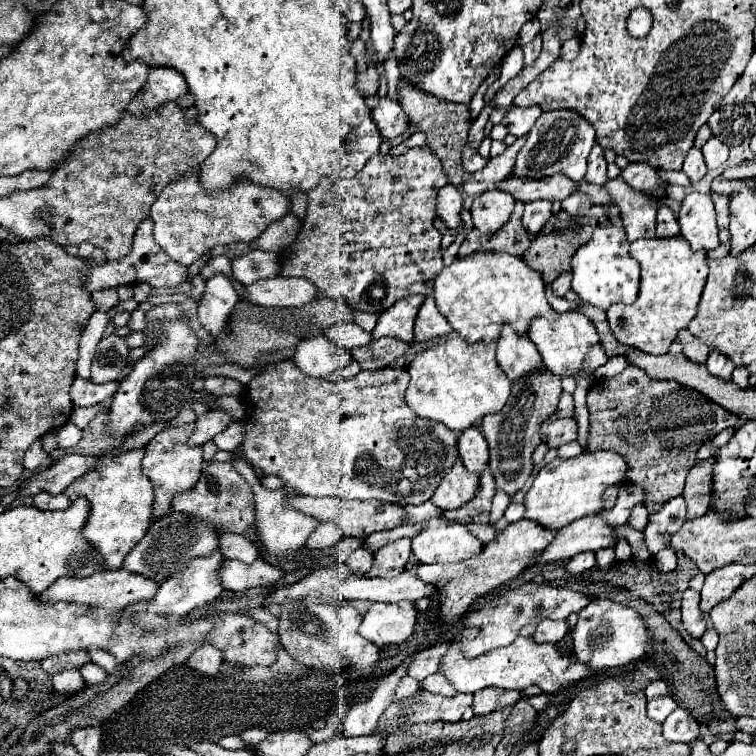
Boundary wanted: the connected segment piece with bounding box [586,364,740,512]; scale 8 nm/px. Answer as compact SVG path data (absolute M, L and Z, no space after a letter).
M632 364L614 378L596 382L588 390L586 402L590 410L586 450L612 450L622 454L628 460L626 482L646 490L648 512L658 512L662 504L680 496L700 446L726 428L738 428L740 420L696 390L672 380L652 380Z

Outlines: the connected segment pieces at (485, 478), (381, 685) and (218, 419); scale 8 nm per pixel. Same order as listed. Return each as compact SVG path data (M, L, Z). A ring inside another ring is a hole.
M486 468L482 474L482 488L480 492L476 494L476 498L472 502L468 502L466 506L462 506L462 510L450 510L450 512L444 512L444 516L448 520L454 520L454 522L460 522L460 524L482 524L482 522L488 522L488 516L490 516L490 504L492 504L492 498L494 498L494 478L490 474L490 468Z
M414 656L406 658L398 668L394 668L390 674L386 674L378 682L378 686L372 692L372 696L366 702L356 704L348 712L346 722L344 722L344 734L346 736L366 736L378 726L378 718L382 716L386 706L390 706L394 702L396 688L400 684L400 680L406 676L408 666L410 666L412 660L414 660Z
M208 410L204 416L200 416L196 420L196 430L190 436L188 444L190 446L204 446L206 442L210 442L218 432L222 432L228 424L232 422L230 414L226 414L224 410Z

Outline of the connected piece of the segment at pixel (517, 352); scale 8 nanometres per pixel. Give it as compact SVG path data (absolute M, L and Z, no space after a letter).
M510 326L502 328L496 350L498 366L510 382L524 378L526 374L542 370L542 358L528 336L518 336Z

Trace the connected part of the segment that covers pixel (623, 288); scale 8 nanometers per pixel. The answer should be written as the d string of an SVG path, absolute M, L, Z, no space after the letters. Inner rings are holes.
M598 226L592 240L578 248L572 258L572 290L580 296L582 302L596 308L608 310L612 304L632 304L640 288L640 264L628 254L630 242L624 230L616 226Z

